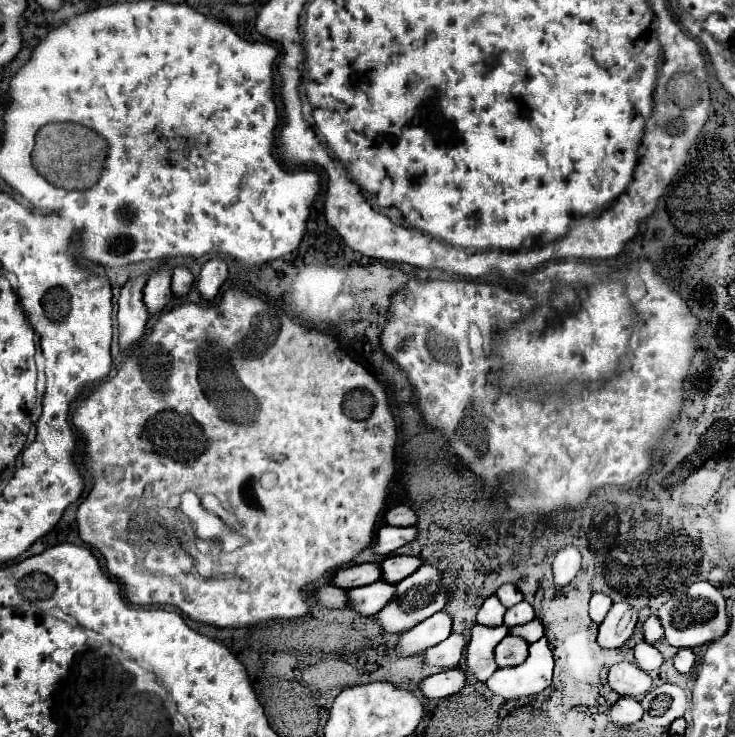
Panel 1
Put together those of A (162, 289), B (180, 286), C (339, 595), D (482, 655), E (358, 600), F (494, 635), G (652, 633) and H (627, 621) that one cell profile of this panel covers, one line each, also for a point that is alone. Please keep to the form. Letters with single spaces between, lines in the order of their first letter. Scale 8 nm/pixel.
A
B
C
D F
E
G
H

